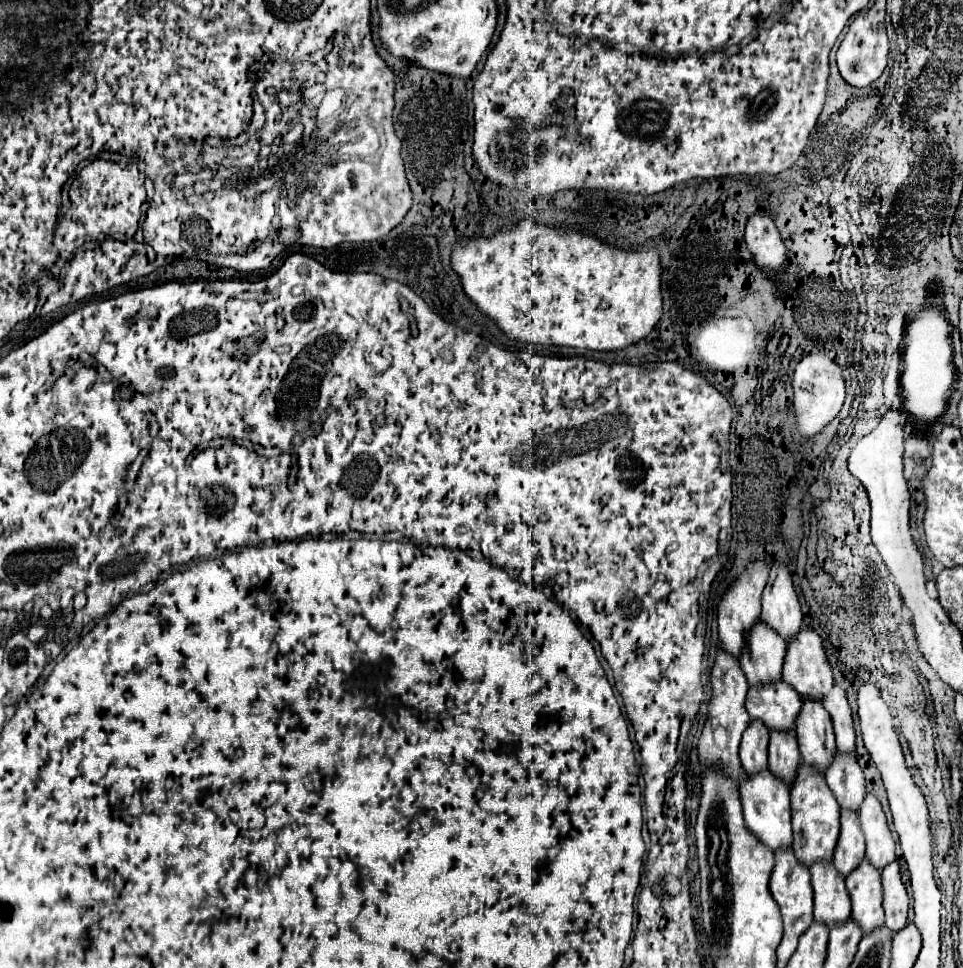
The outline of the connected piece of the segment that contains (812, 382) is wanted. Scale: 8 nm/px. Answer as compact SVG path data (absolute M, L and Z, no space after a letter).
M811 353L805 355L797 369L795 369L795 377L793 377L793 407L795 407L795 415L797 415L797 427L799 431L809 437L819 433L827 423L831 423L837 413L841 411L841 405L845 401L845 379L843 379L843 371L841 367L835 363L835 359L831 359L825 353Z

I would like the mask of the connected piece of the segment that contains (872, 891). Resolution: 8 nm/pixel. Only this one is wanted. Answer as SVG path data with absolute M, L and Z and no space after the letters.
M867 857L861 861L857 871L847 875L847 891L853 901L853 919L861 925L867 935L875 927L883 925L883 895L881 895L881 873Z

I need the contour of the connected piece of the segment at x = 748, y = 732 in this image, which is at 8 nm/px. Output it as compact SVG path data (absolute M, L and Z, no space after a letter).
M753 719L743 733L739 759L747 773L757 773L767 767L767 745L769 745L769 729L759 719Z

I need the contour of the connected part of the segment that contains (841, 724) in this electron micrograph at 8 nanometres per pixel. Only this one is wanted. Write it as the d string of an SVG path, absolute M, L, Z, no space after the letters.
M835 683L833 689L823 695L821 703L833 719L837 749L841 749L843 753L855 753L855 731L853 731L853 719L845 691Z

